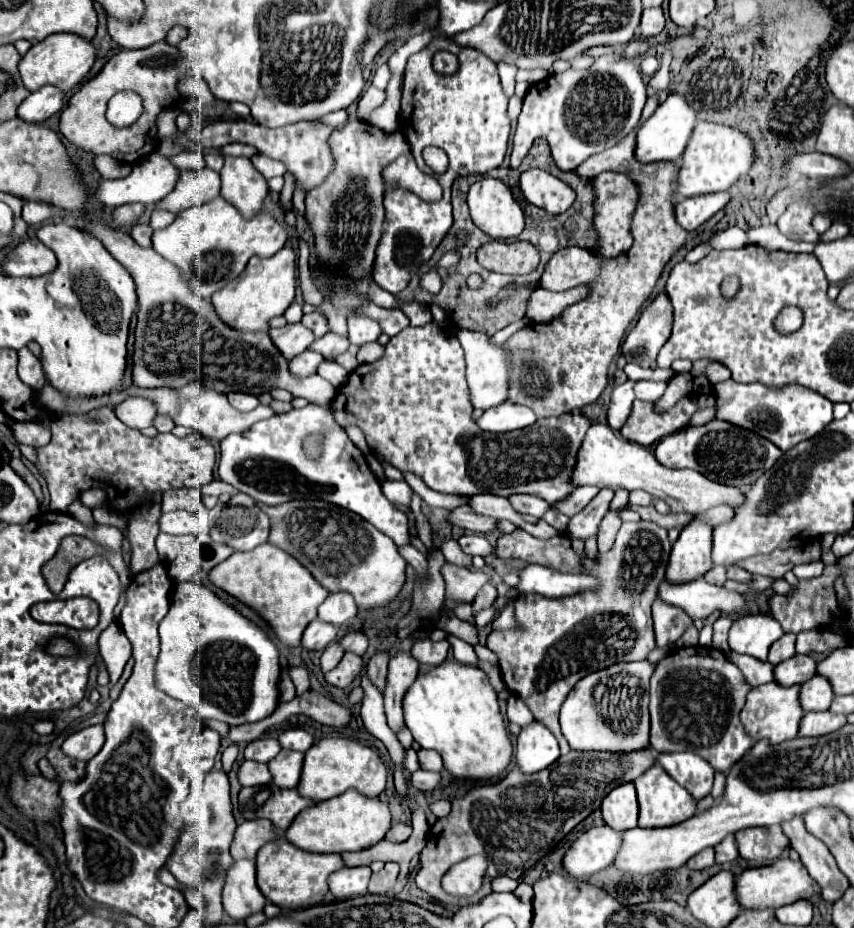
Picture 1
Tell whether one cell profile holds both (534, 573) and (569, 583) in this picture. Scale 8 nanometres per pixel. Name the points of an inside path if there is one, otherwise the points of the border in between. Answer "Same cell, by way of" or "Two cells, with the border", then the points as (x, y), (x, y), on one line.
Same cell, by way of (557, 583)

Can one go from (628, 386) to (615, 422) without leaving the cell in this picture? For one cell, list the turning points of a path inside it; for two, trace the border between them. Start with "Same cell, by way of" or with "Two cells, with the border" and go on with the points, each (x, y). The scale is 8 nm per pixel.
Same cell, by way of (622, 403)

